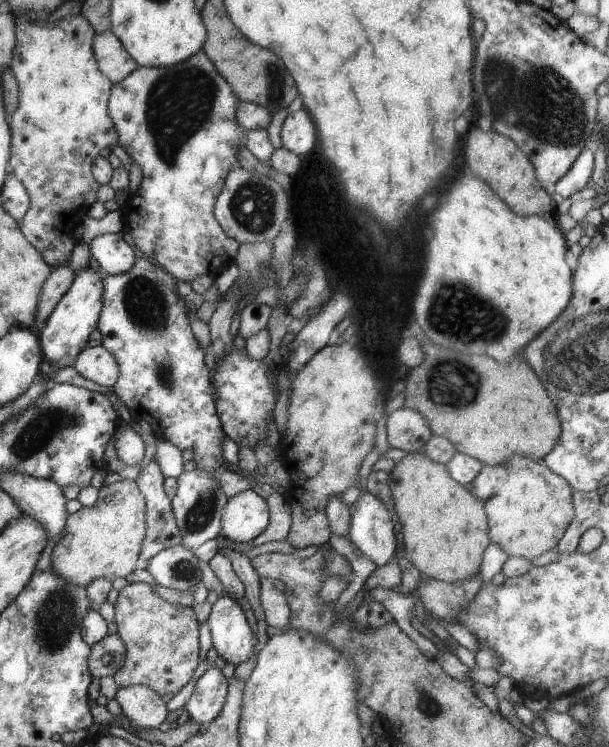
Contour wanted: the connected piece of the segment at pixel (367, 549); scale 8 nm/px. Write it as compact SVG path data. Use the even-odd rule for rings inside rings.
M365 491L361 496L358 496L351 506L346 538L362 555L369 558L375 566L385 566L389 561L394 560L393 554L396 548L394 533L397 530L397 526L395 512L387 510L380 500Z

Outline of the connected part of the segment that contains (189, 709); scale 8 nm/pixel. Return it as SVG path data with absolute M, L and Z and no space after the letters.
M209 666L199 676L197 684L189 698L185 700L182 710L187 712L188 720L205 727L219 714L225 704L228 680L219 668Z

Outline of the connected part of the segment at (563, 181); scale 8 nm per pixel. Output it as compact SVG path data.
M584 148L567 170L567 174L554 184L552 197L555 204L565 198L575 198L579 191L586 187L587 180L591 178L592 168L593 152Z

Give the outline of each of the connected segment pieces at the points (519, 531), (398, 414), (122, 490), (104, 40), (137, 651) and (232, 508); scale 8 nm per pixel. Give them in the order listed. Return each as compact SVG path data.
M511 456L507 466L483 466L471 482L471 494L483 502L488 537L508 557L532 560L553 550L565 528L573 520L573 489L561 476L551 474L541 462L525 456Z
M399 408L387 416L386 441L389 448L413 453L422 450L431 435L427 421L415 410Z
M123 478L120 481L101 485L97 499L90 507L80 507L68 514L61 538L50 553L50 571L73 586L87 586L93 578L125 578L136 569L136 560L141 548L146 522L146 503L135 480Z
M110 30L95 33L91 50L93 50L97 70L112 84L123 80L137 68L137 64L131 60L131 56L125 52L121 42Z
M147 583L123 586L113 606L116 633L125 645L123 664L112 675L116 688L141 684L152 688L160 697L181 690L199 660L199 624L192 608L161 600Z
M251 488L241 490L223 505L220 534L232 542L250 543L265 530L268 519L265 501Z

